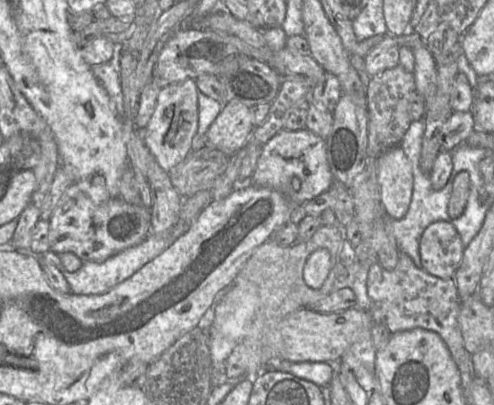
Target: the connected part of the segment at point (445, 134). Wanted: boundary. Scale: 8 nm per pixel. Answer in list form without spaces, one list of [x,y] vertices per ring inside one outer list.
[[[472,110],[469,112],[453,111],[440,128],[440,151],[451,152],[463,143],[473,132]]]

